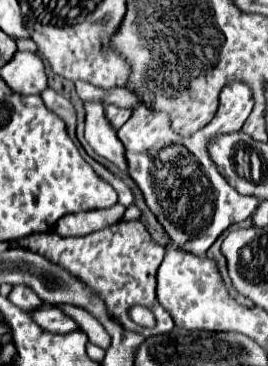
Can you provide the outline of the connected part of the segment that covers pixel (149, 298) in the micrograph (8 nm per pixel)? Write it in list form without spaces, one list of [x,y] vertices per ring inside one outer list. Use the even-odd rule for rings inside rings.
[[[122,219],[114,223],[112,227],[94,231],[84,237],[60,237],[54,231],[36,233],[36,235],[28,235],[20,239],[16,245],[28,247],[30,251],[36,251],[48,257],[52,263],[64,265],[70,273],[76,273],[76,277],[86,281],[94,293],[100,293],[104,297],[108,305],[108,313],[112,313],[112,317],[116,317],[116,321],[120,321],[124,329],[150,337],[156,333],[168,333],[174,327],[172,317],[166,313],[166,309],[156,299],[156,271],[164,259],[166,249],[150,237],[148,229],[144,227],[140,219],[134,219],[134,221]],[[134,305],[144,305],[148,309],[154,309],[154,315],[158,321],[154,331],[150,331],[148,327],[136,325],[130,319],[128,311]]]

